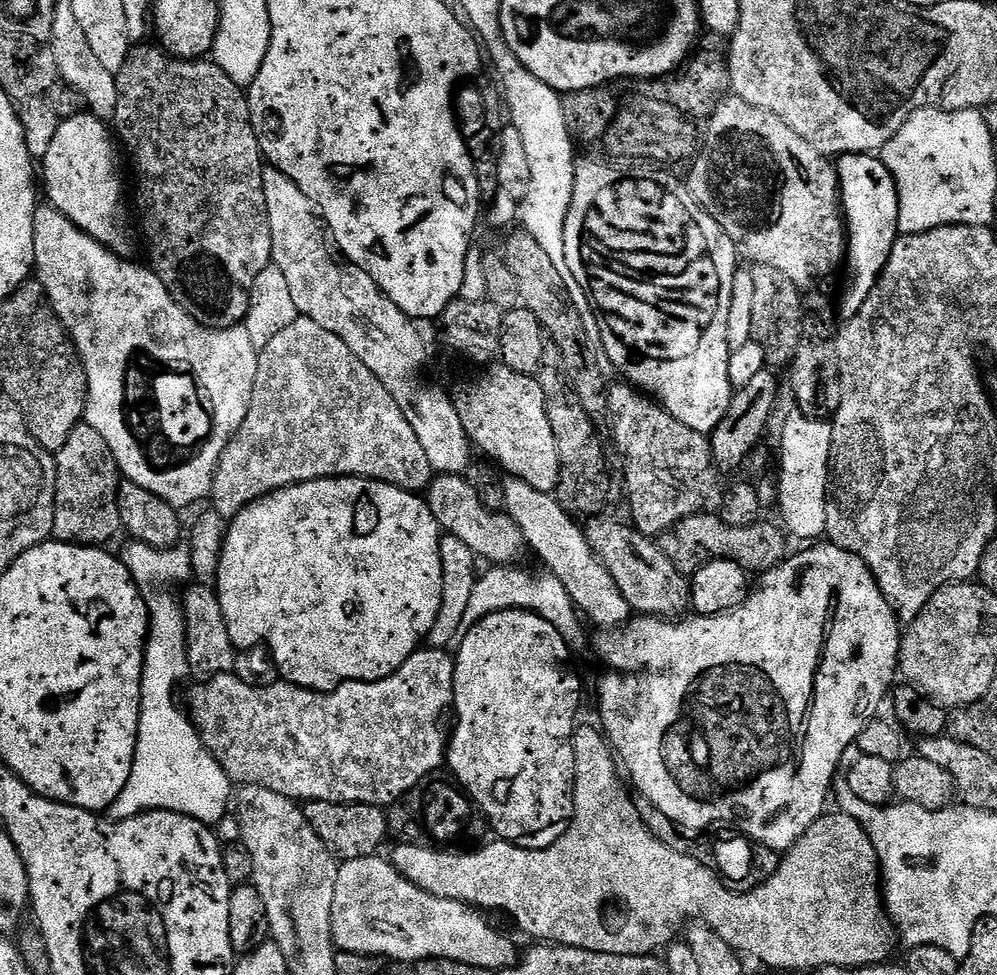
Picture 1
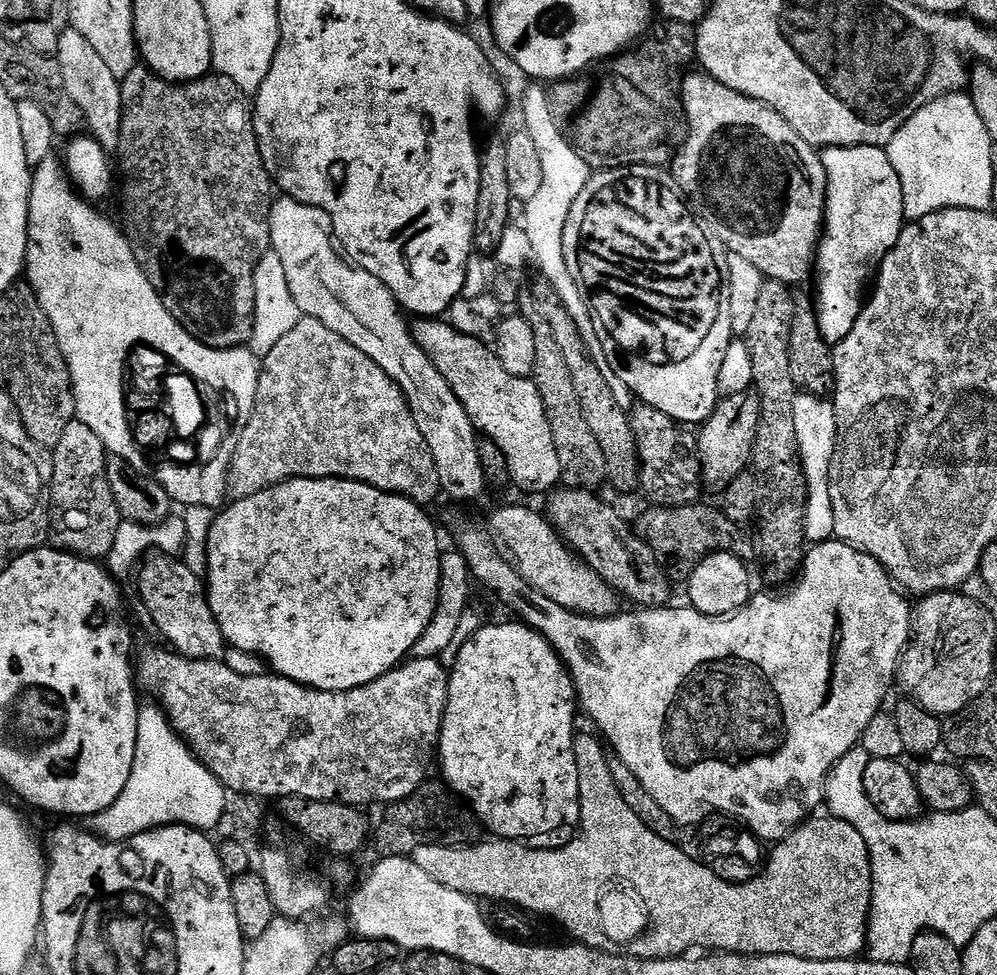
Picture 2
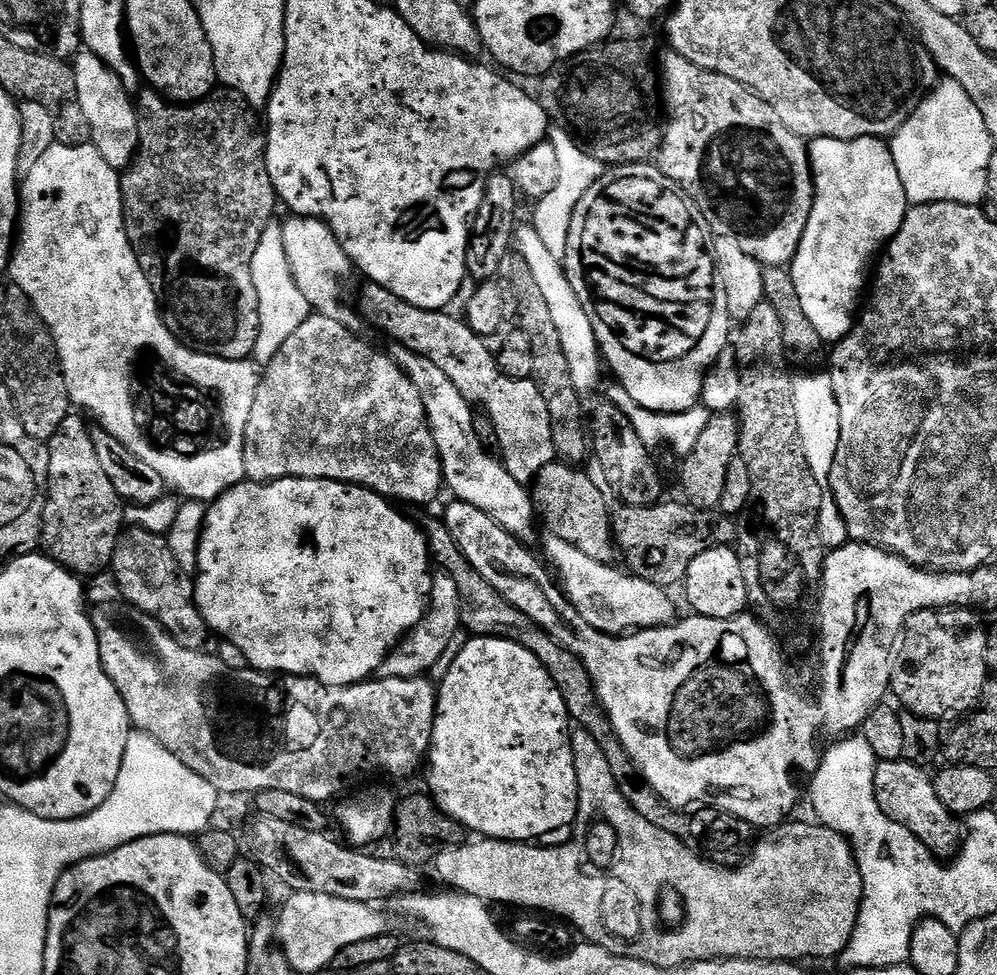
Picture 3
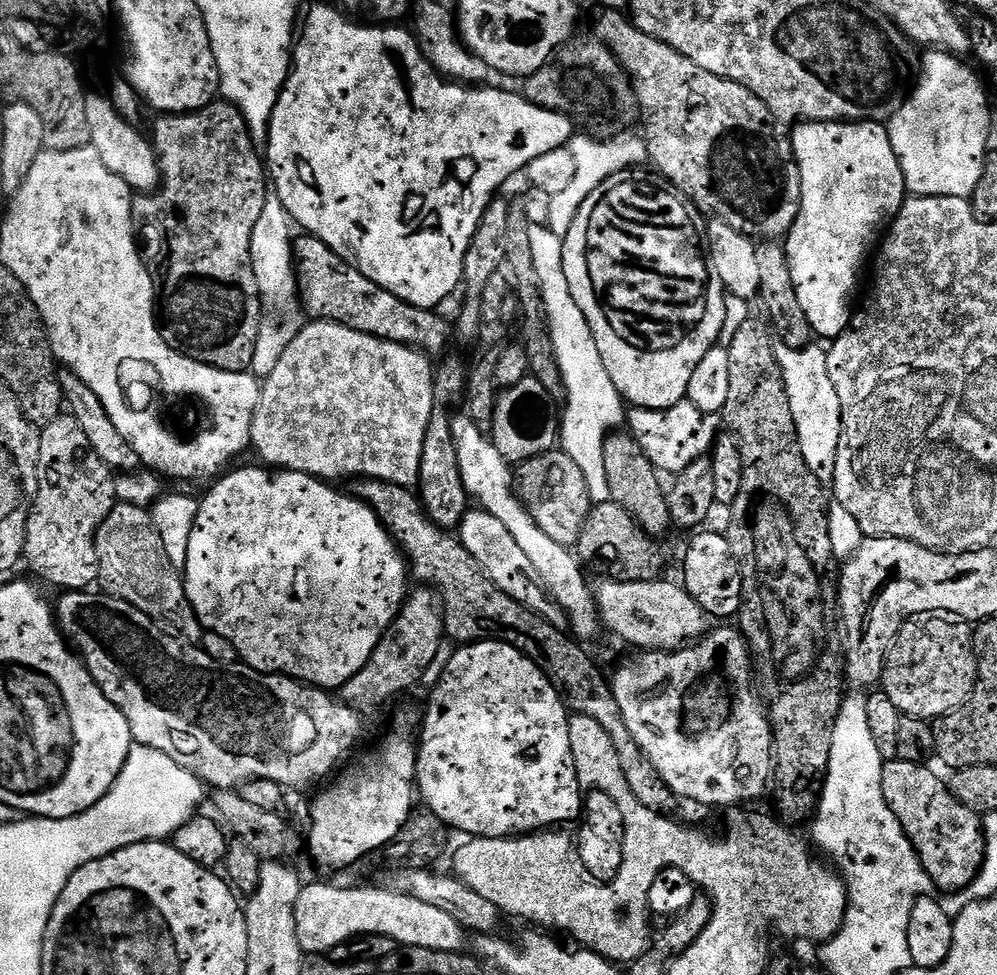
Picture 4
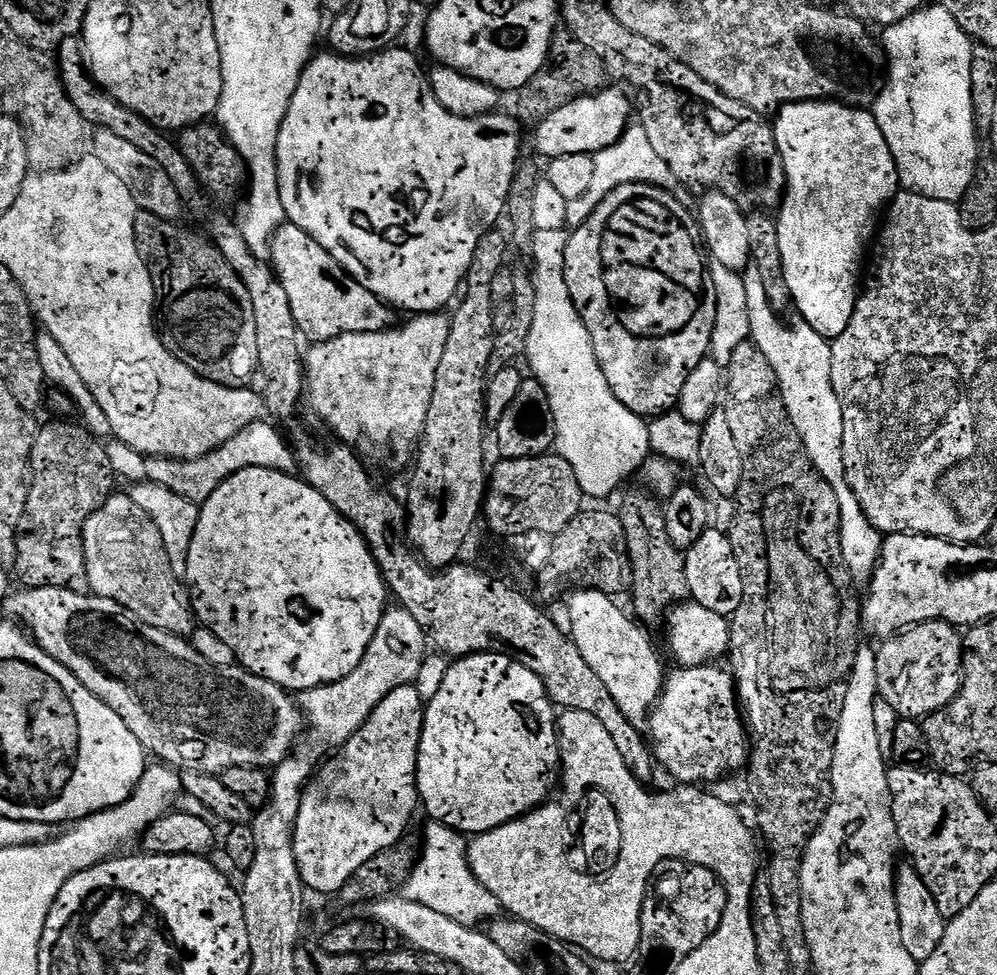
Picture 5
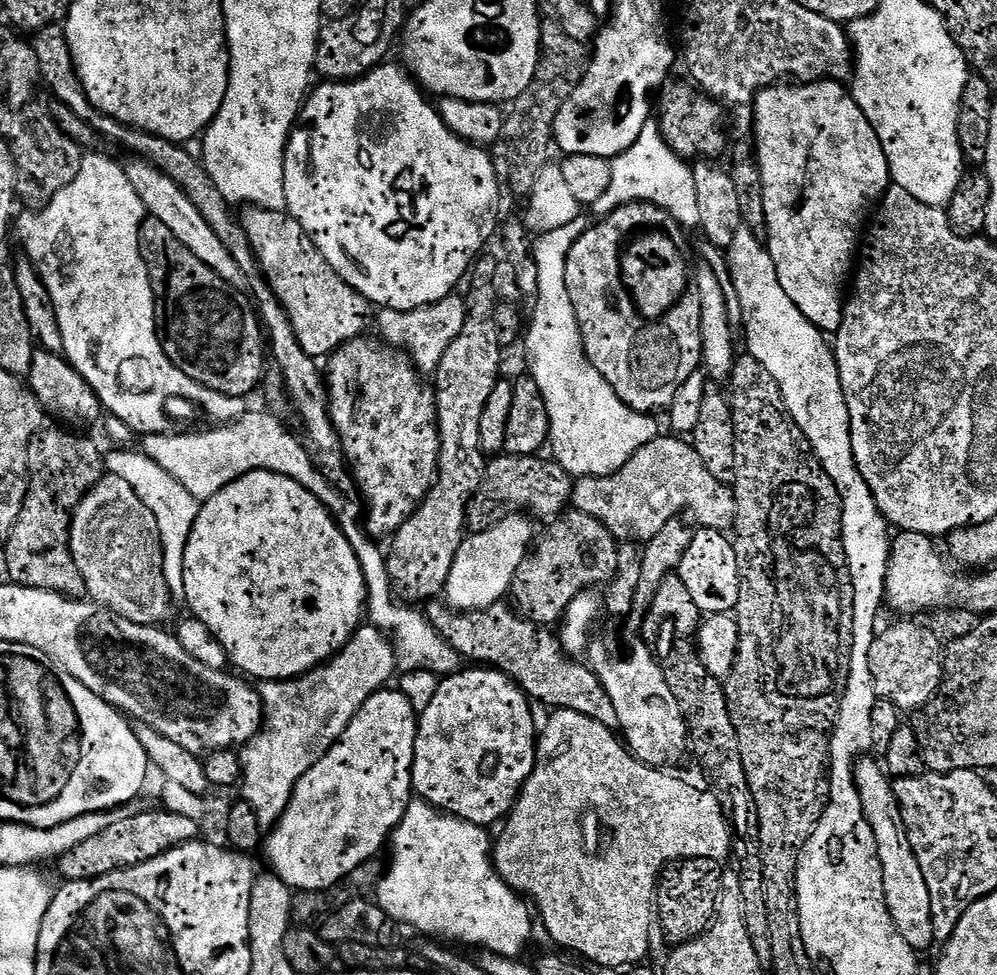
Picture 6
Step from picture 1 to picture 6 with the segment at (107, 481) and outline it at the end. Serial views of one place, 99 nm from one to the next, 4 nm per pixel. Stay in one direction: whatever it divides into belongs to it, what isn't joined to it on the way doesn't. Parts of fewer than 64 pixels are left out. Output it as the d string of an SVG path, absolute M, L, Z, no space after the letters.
M64 426L54 427L41 428L30 442L28 493L18 514L18 522L14 522L11 532L7 533L4 564L8 567L7 579L13 584L50 590L71 600L83 600L88 596L86 582L70 550L72 516L88 489L105 476L105 453L100 452L94 441L87 440L86 435Z

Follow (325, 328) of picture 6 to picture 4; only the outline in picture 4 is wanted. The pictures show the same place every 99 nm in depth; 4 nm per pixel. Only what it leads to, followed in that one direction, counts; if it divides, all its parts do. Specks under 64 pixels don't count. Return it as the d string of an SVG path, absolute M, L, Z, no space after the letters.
M300 234L295 237L294 263L298 269L302 307L309 317L333 320L355 332L418 348L425 354L440 352L447 346L450 324L439 316L439 311L410 306L410 302L402 302L402 298L390 294L390 290L382 290L382 286L370 282L366 274L346 263L316 236Z

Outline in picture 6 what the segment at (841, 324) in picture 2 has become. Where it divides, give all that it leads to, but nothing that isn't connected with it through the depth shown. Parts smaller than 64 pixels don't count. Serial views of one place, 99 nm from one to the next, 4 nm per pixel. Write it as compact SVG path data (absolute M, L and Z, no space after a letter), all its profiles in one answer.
M839 80L773 84L756 93L755 108L754 155L762 174L762 198L766 202L766 247L770 258L774 258L778 282L782 282L790 302L802 310L812 325L825 334L834 334L844 317L846 285L862 233L890 187L882 142L870 118L862 114L851 91Z

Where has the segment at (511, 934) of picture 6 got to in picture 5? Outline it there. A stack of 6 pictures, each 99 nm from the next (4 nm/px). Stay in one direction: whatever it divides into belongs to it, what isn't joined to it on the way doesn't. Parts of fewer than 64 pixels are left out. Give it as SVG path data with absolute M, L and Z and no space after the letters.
M432 822L429 825L424 832L424 849L419 849L416 865L403 886L402 896L410 902L438 910L458 923L480 926L491 921L501 911L501 906L481 886L468 865L467 839L444 824Z

